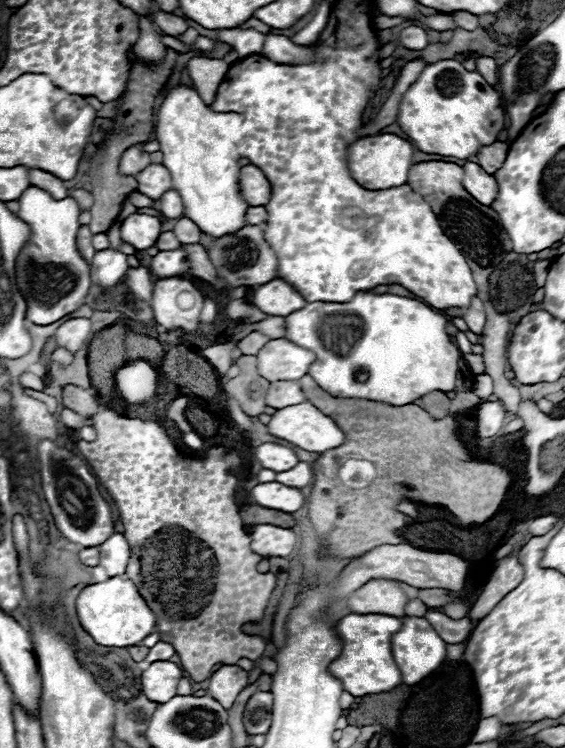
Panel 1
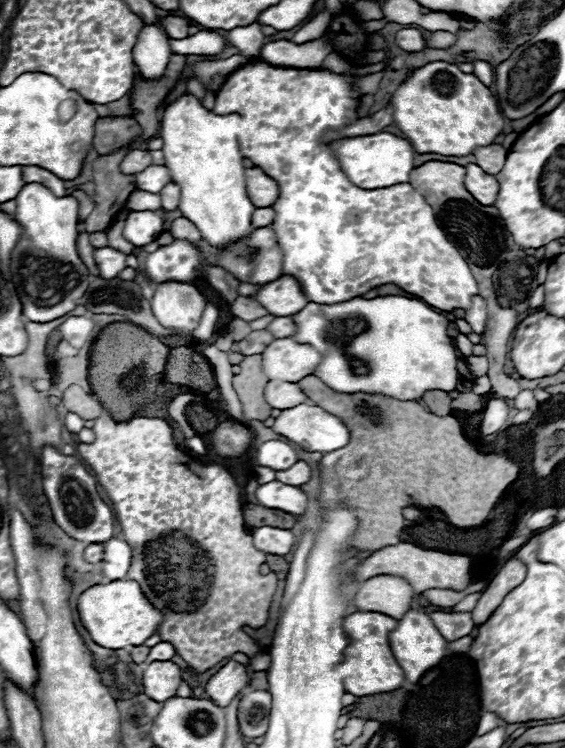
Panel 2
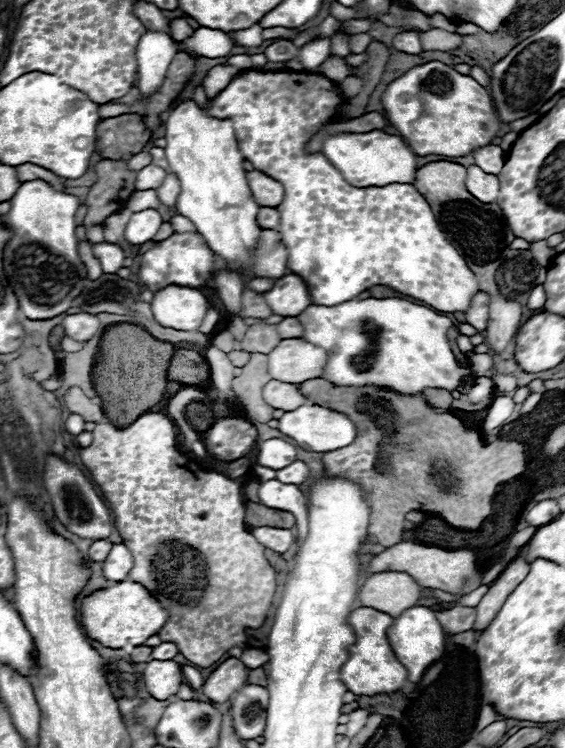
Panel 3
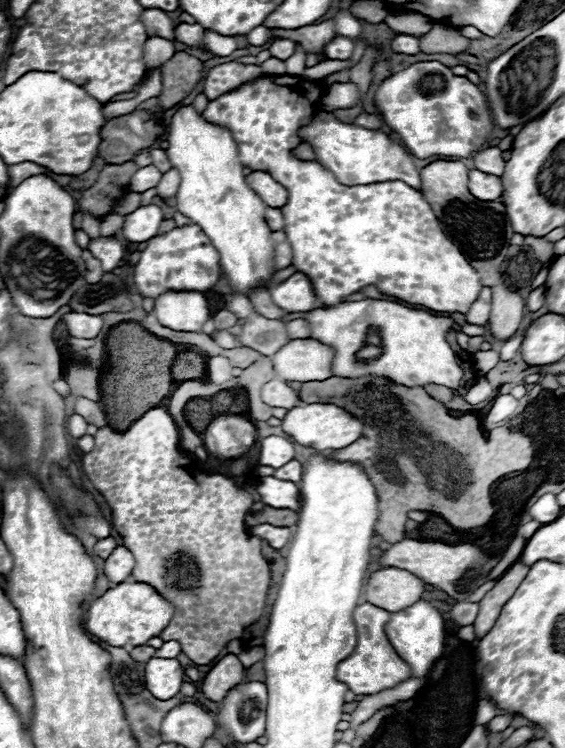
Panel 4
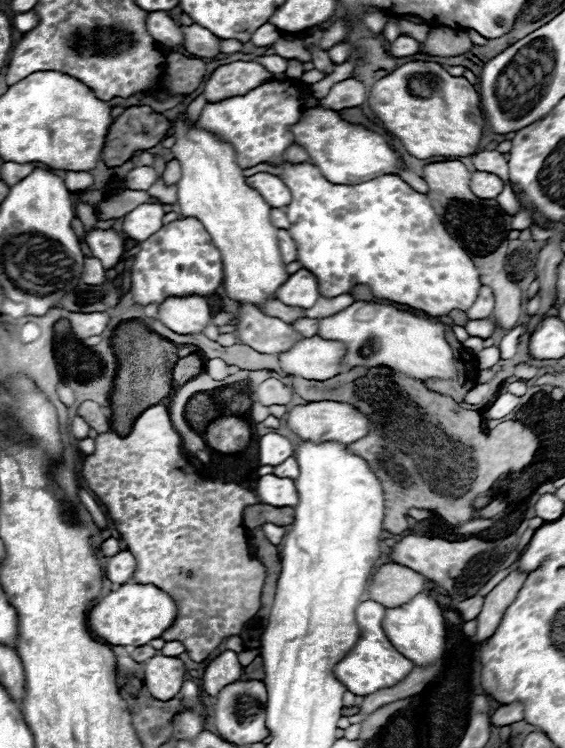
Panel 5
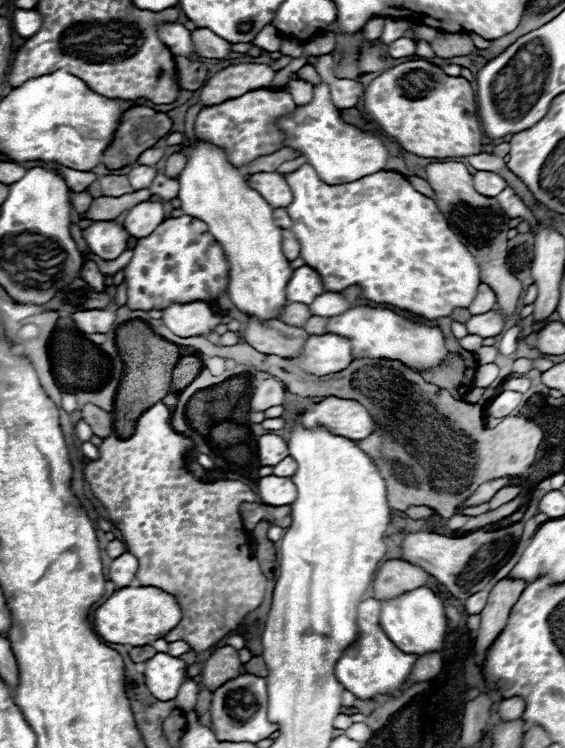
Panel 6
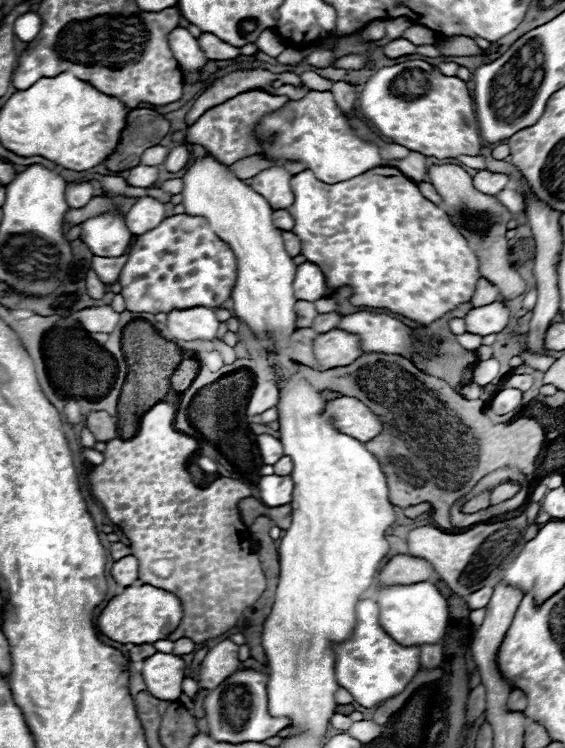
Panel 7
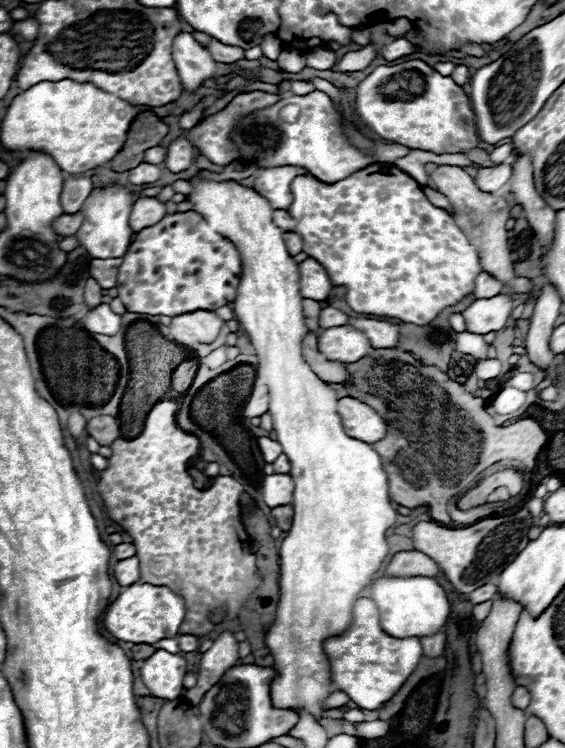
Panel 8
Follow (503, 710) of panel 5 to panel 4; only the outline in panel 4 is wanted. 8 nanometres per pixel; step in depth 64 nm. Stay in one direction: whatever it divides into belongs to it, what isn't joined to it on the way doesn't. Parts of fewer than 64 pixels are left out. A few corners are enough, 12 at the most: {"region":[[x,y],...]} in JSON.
{"region":[[504,712],[488,722],[488,732],[500,732],[520,714]]}

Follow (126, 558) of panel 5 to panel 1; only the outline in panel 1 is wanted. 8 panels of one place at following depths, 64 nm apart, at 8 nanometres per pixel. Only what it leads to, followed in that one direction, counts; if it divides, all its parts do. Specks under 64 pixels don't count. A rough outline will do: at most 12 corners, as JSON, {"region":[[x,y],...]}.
{"region":[[114,534],[100,548],[106,576],[122,576],[130,560],[130,546]]}

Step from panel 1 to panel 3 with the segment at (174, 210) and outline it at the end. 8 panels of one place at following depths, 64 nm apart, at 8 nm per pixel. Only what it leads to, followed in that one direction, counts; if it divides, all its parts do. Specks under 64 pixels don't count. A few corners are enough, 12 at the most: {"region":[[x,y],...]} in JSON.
{"region":[[176,174],[164,178],[156,188],[162,204],[174,206],[180,194]]}

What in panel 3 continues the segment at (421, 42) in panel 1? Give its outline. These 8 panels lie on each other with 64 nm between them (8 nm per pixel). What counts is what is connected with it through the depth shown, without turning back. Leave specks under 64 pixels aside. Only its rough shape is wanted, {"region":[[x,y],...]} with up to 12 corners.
{"region":[[400,32],[392,46],[406,54],[422,52],[418,32]]}

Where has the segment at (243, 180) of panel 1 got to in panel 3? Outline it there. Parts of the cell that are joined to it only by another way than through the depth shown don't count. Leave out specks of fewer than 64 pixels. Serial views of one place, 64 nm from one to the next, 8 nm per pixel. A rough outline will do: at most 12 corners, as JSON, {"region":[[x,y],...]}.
{"region":[[246,172],[260,206],[276,208],[284,186],[264,172]]}

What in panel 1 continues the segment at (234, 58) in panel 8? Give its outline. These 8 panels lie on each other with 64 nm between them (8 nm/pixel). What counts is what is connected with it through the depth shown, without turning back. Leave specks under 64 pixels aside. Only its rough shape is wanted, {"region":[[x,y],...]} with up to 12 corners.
{"region":[[154,12],[152,20],[168,36],[188,30],[184,18]]}

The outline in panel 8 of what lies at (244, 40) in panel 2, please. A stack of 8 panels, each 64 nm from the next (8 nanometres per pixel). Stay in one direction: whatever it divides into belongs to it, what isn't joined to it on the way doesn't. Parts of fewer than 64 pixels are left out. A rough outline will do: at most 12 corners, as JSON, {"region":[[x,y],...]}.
{"region":[[276,34],[266,36],[262,46],[264,56],[278,60],[284,42]]}

